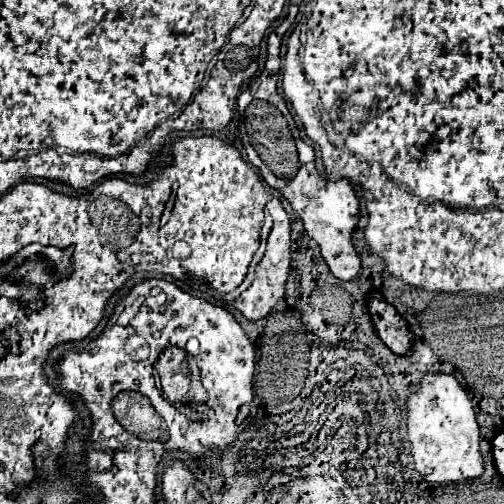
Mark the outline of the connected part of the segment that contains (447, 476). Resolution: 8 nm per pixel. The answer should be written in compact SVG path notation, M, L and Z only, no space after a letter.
M427 372L423 380L411 390L405 398L403 406L407 414L407 434L411 442L411 456L415 460L415 470L433 484L451 484L477 478L483 472L483 458L479 452L479 426L475 420L475 412L465 388L453 374L445 372Z

